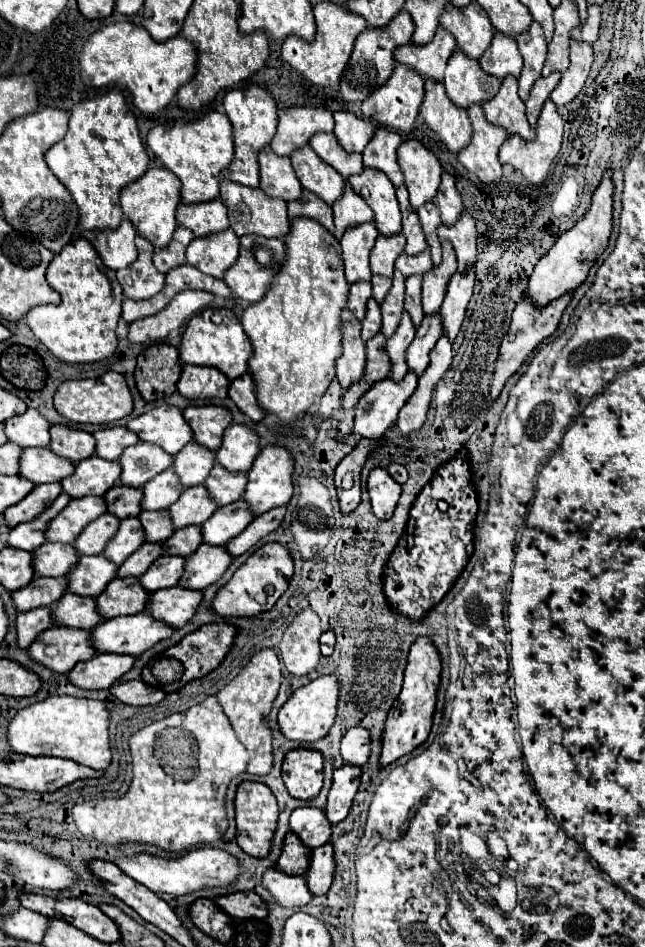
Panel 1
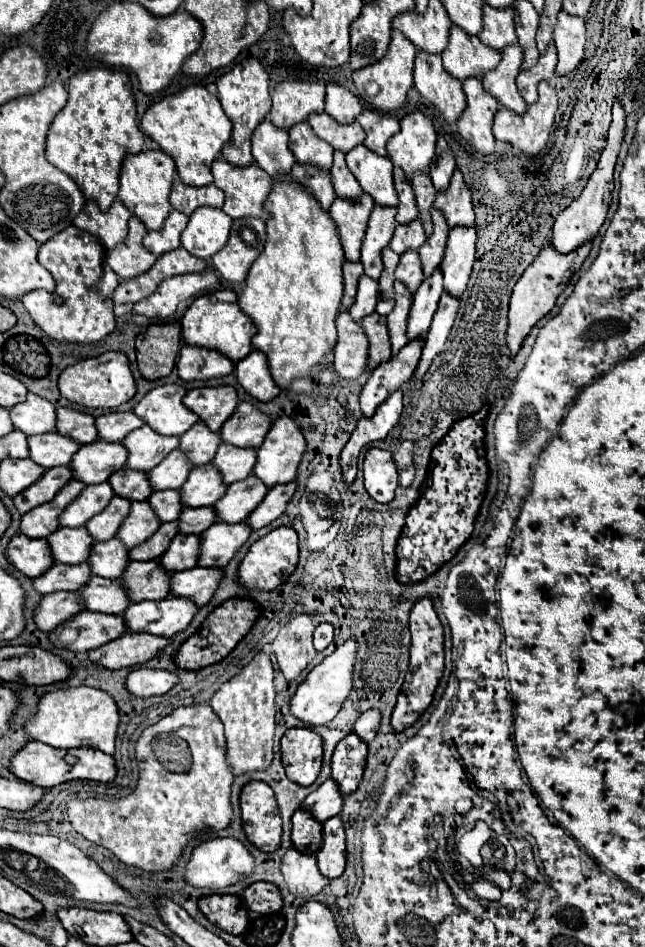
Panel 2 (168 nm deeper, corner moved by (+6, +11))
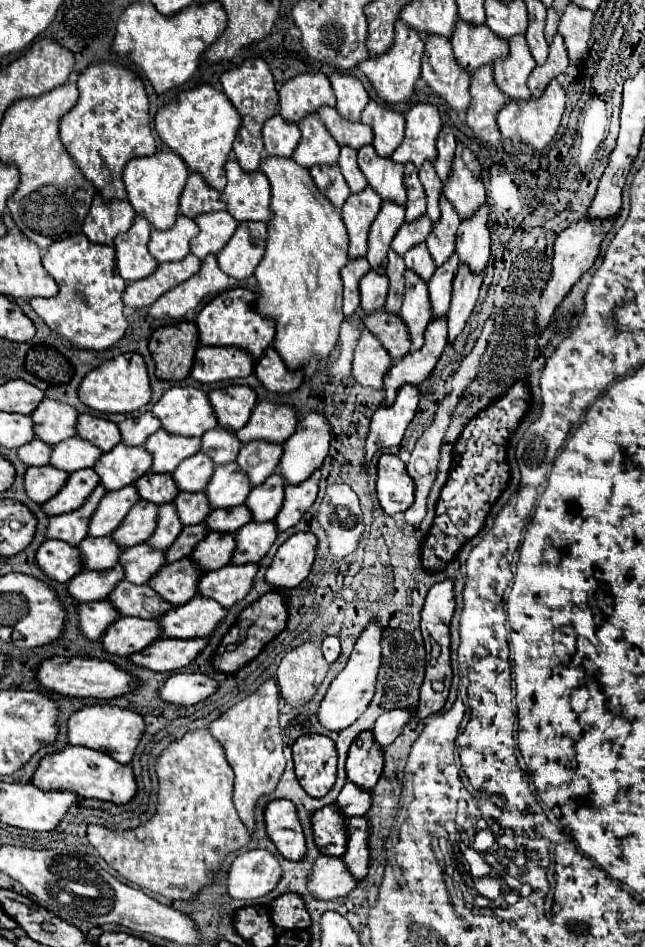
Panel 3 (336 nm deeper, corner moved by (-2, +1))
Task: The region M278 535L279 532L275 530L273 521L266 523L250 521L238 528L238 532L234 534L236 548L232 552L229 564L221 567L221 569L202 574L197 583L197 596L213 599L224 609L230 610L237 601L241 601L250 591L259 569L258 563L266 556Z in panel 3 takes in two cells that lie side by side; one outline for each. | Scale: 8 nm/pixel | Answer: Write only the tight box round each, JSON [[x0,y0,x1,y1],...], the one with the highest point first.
[[229,521,278,565],[197,563,259,610]]

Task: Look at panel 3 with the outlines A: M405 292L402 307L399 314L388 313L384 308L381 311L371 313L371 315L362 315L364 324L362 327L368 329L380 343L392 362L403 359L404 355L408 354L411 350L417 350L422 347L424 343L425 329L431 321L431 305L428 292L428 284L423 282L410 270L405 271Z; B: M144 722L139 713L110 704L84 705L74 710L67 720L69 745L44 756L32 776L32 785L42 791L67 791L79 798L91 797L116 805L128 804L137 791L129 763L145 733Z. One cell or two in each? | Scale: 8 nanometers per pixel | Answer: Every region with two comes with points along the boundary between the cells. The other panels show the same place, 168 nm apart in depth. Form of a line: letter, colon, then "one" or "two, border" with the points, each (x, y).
A: two, border (399, 314), (399, 318), (406, 328), (411, 349)
B: two, border (69, 745), (88, 746), (101, 750), (115, 760), (128, 764)

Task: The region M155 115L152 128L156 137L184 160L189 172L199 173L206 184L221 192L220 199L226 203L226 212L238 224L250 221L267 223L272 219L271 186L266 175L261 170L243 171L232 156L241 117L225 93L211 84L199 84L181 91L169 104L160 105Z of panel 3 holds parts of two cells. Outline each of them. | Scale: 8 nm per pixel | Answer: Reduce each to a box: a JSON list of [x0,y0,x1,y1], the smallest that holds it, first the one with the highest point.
[[152,84,241,192],[220,156,271,224]]

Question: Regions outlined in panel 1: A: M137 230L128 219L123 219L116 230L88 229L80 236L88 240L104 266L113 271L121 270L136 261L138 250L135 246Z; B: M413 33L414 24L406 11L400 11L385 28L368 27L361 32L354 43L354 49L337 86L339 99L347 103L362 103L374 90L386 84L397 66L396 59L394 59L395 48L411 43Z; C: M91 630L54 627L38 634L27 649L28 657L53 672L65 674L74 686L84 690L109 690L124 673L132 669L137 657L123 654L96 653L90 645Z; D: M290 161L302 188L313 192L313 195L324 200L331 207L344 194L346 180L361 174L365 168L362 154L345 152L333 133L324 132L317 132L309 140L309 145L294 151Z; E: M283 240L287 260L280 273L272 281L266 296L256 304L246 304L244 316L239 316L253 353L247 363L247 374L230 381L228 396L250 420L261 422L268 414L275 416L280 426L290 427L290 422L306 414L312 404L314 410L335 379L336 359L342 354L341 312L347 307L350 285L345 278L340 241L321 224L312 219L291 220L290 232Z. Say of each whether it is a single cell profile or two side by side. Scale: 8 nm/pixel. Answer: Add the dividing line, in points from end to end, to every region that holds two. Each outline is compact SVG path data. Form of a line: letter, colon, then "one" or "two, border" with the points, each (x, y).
A: one
B: one
C: two, border (97, 654), (86, 660), (78, 661), (64, 673)
D: two, border (309, 145), (322, 160), (329, 164), (345, 180)
E: two, border (247, 373), (253, 381), (256, 401), (265, 414)

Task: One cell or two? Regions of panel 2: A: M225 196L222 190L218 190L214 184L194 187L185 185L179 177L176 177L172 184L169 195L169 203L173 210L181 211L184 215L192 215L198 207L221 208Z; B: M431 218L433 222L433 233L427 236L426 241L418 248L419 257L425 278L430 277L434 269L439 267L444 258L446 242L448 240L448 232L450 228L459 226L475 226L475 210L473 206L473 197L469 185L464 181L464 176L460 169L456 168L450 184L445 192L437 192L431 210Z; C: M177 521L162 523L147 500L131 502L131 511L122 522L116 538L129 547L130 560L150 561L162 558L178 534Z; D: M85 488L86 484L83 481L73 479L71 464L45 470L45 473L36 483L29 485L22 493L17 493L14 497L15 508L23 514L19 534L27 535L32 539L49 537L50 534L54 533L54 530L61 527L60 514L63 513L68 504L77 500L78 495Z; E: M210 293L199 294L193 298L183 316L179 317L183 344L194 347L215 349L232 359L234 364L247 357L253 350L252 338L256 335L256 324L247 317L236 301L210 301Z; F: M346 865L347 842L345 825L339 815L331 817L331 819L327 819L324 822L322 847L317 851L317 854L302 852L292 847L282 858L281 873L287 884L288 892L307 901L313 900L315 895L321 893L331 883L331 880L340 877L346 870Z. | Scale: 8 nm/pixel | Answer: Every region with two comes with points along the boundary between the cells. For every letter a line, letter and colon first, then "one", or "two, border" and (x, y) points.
A: one
B: two, border (433, 208), (436, 207), (442, 213), (446, 223), (451, 227)
C: two, border (163, 524), (141, 543), (129, 548)
D: two, border (72, 477), (49, 501), (43, 502), (23, 514)
E: one
F: two, border (316, 854), (319, 871), (331, 879)

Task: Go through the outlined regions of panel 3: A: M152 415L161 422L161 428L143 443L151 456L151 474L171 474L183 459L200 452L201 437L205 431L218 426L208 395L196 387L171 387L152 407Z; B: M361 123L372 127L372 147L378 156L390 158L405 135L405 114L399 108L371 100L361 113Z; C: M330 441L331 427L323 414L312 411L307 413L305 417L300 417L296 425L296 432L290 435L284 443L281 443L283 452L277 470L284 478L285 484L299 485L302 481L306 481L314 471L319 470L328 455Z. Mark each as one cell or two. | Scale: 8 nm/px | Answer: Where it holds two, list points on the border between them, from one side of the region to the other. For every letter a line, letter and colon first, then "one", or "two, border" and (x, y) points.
A: two, border (161, 428), (164, 428), (171, 434), (197, 436), (200, 438)
B: one
C: one

